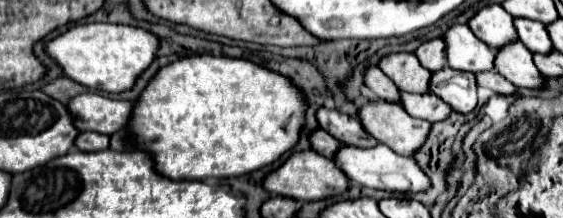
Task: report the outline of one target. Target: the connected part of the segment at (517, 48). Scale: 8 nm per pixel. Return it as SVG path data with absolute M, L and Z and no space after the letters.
M519 41L507 43L505 47L501 47L501 51L495 51L493 67L499 75L503 75L507 81L511 81L517 87L535 89L541 87L543 83L541 73L533 65L531 51Z

